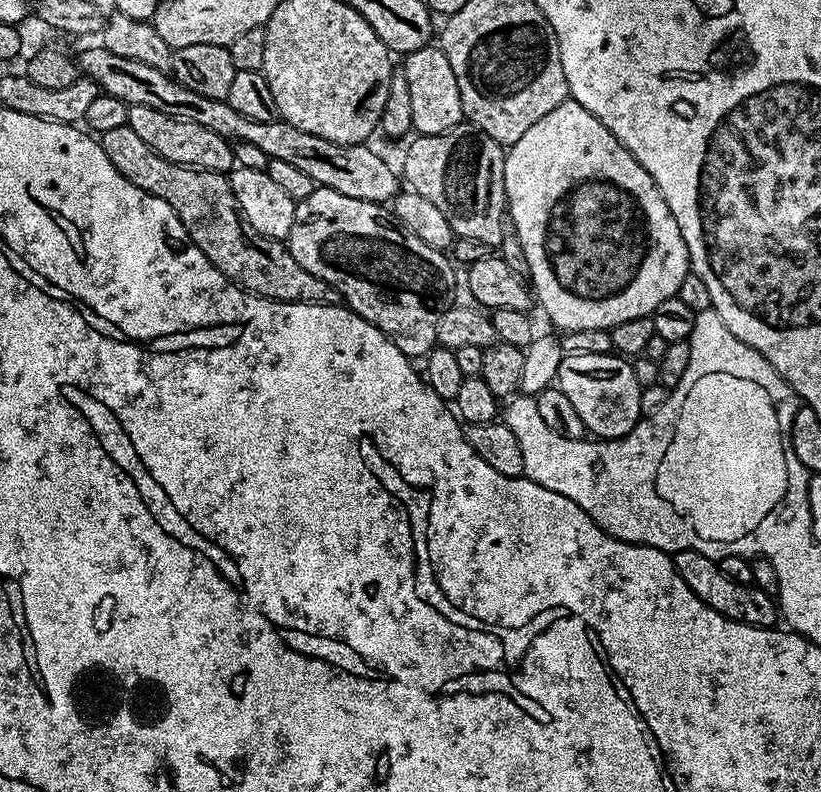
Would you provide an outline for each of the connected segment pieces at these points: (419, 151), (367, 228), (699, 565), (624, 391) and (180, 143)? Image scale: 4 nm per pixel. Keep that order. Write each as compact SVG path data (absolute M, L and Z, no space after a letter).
M462 122L442 134L417 135L404 152L402 176L411 191L434 202L450 222L456 236L478 238L489 246L502 242L501 219L506 214L504 198L505 149L490 134Z
M317 186L305 200L297 203L294 226L290 226L286 243L294 262L298 262L302 270L310 270L314 278L322 278L322 282L334 286L341 301L363 320L379 328L404 356L427 356L437 347L438 318L442 318L445 310L454 304L453 261L406 230L406 226L399 224L387 207L358 198L346 198L346 194L338 194L338 190Z
M682 550L672 556L672 561L678 570L678 578L682 578L682 582L686 582L686 586L690 586L690 590L694 590L694 594L702 598L702 602L706 602L706 606L718 610L718 614L722 614L727 620L755 628L777 627L782 613L774 597L758 590L753 583L743 584L734 582L734 578L726 578L713 557L698 554L698 550Z
M619 354L565 355L555 383L570 398L585 429L601 440L621 440L641 420L640 389L633 365Z
M128 105L128 125L150 150L162 154L175 164L181 164L187 168L201 168L207 172L231 173L236 159L232 153L232 144L214 130L206 130L206 126L198 126L198 122L186 122L176 120L170 114L162 114L162 110L153 110L150 106Z

